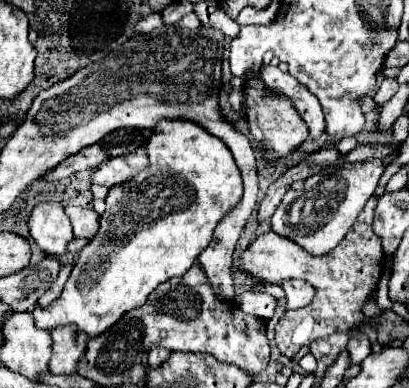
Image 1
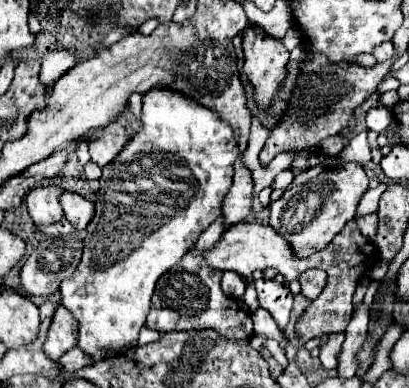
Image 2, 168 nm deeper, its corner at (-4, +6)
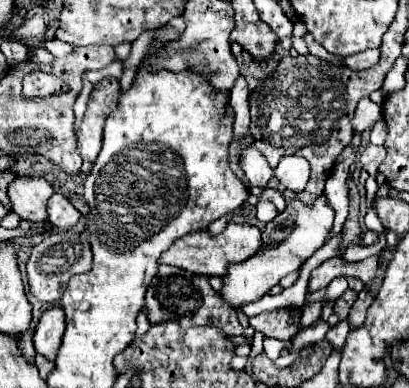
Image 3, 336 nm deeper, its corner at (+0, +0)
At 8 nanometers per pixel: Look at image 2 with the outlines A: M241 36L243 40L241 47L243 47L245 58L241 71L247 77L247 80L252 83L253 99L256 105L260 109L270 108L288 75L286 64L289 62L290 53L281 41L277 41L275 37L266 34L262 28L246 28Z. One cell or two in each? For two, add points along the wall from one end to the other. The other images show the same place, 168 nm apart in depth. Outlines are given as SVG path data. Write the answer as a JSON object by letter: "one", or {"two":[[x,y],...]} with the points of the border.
{"A":"one"}

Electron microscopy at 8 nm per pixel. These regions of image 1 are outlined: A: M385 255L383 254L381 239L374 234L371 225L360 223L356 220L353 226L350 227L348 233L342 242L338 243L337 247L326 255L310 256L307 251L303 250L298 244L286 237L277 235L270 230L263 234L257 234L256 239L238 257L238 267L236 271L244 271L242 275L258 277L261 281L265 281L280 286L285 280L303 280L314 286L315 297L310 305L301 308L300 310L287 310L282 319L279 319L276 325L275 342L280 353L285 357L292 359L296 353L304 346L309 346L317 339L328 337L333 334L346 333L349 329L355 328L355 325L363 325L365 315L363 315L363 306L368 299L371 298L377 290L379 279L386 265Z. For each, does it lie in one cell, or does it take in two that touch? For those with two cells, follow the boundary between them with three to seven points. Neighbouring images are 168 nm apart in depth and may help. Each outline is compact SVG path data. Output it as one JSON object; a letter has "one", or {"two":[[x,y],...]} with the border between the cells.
{"A":"one"}

